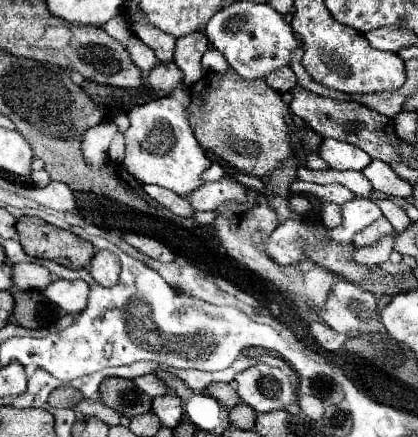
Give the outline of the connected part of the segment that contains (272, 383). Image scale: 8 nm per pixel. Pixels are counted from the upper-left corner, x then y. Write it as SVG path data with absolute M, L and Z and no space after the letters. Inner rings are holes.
M254 364L234 378L240 400L252 406L256 412L284 410L296 402L296 390L290 378L280 368L266 364Z

